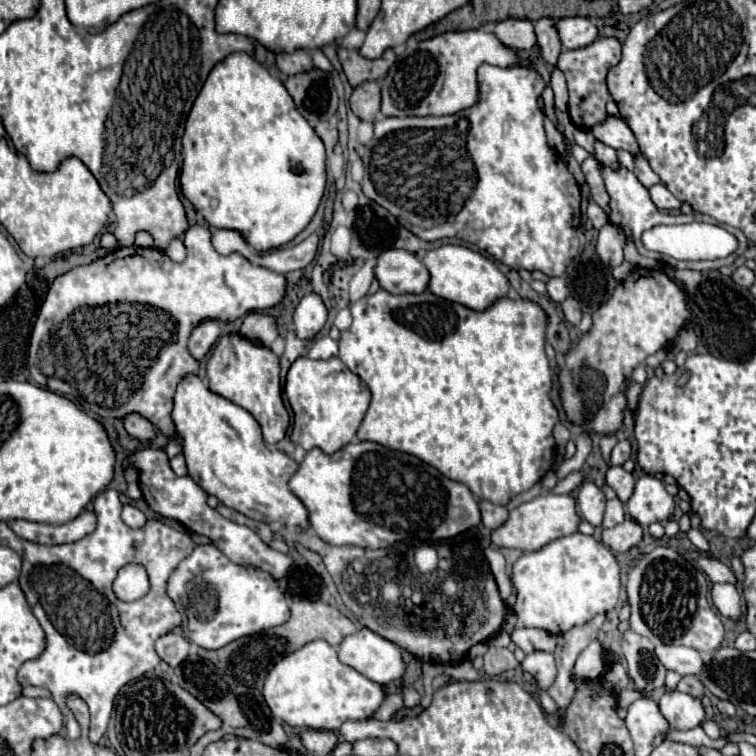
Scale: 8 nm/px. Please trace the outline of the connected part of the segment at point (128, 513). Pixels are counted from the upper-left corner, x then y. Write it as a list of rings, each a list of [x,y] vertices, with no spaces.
[[[126,506],[122,510],[122,520],[130,526],[130,528],[142,528],[142,524],[146,524],[146,516],[138,508],[134,506]]]

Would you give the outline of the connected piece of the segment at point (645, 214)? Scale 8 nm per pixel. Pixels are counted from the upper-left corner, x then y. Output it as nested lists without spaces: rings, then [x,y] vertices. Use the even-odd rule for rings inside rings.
[[[604,166],[604,168],[602,168],[602,178],[604,178],[604,184],[606,184],[606,192],[608,192],[608,196],[610,196],[610,222],[616,224],[616,226],[626,226],[626,228],[630,228],[632,238],[634,238],[634,244],[636,244],[636,248],[638,248],[638,252],[640,252],[642,256],[656,258],[658,262],[664,262],[664,264],[668,264],[668,266],[672,266],[672,268],[712,270],[712,268],[730,266],[730,264],[732,264],[738,256],[742,256],[742,254],[746,252],[746,248],[748,248],[748,240],[746,240],[746,236],[742,234],[742,230],[738,230],[738,228],[728,228],[730,232],[734,232],[734,236],[736,236],[736,240],[738,240],[738,252],[730,254],[730,256],[724,258],[724,260],[712,260],[712,262],[710,262],[710,260],[706,260],[706,262],[680,262],[680,260],[674,260],[674,258],[670,258],[670,256],[666,256],[666,254],[650,252],[650,250],[644,248],[644,244],[642,244],[642,240],[640,240],[640,236],[642,236],[642,232],[644,232],[646,228],[652,228],[652,226],[656,226],[656,224],[676,224],[676,222],[694,222],[694,220],[698,220],[698,222],[714,222],[714,224],[718,224],[718,222],[712,220],[710,216],[704,216],[704,214],[690,214],[690,216],[678,214],[678,216],[672,216],[672,214],[660,212],[660,210],[654,206],[654,202],[650,200],[648,190],[638,182],[636,174],[630,172],[628,168],[624,168],[624,166],[618,166],[618,168]]]

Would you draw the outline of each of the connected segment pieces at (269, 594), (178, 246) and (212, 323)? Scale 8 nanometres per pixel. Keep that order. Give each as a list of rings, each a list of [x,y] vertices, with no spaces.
[[[214,544],[196,546],[192,554],[178,564],[168,578],[168,596],[182,614],[184,636],[208,650],[274,628],[290,618],[286,598],[268,572],[230,562]]]
[[[172,240],[170,242],[170,246],[164,250],[168,256],[170,256],[170,260],[174,260],[174,262],[182,262],[182,260],[186,260],[186,246],[184,246],[184,242],[182,240]]]
[[[202,320],[202,324],[198,324],[198,328],[194,328],[188,348],[190,354],[196,360],[202,360],[206,356],[206,352],[216,344],[220,336],[220,324],[216,320]]]

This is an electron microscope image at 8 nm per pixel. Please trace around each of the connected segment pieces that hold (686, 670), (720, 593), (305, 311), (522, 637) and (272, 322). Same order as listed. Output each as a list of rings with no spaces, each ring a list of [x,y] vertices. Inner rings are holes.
[[[658,646],[656,648],[656,656],[668,670],[678,672],[680,676],[702,672],[704,660],[702,660],[702,654],[698,650],[694,650],[694,648],[686,648],[686,646]]]
[[[714,584],[711,589],[711,599],[722,616],[740,618],[740,594],[734,584]]]
[[[306,294],[294,312],[296,336],[302,340],[312,340],[326,322],[326,306],[318,294]]]
[[[516,628],[511,634],[511,639],[526,654],[535,650],[552,652],[556,648],[556,636],[540,628]]]
[[[250,312],[240,326],[240,334],[256,340],[258,344],[270,346],[278,336],[276,318],[268,316],[268,314],[262,314],[262,312]]]

